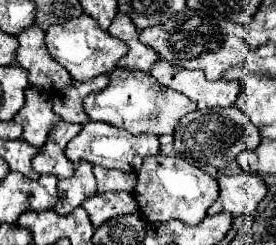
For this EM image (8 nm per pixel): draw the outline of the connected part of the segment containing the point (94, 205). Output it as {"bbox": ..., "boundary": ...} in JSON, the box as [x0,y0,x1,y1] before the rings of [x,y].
{"bbox":[83,192,137,228],"boundary":[[[107,192],[107,194],[95,194],[87,202],[83,202],[83,208],[87,210],[91,222],[95,228],[99,228],[103,222],[123,216],[123,214],[133,214],[137,208],[133,194],[127,192]]]}

